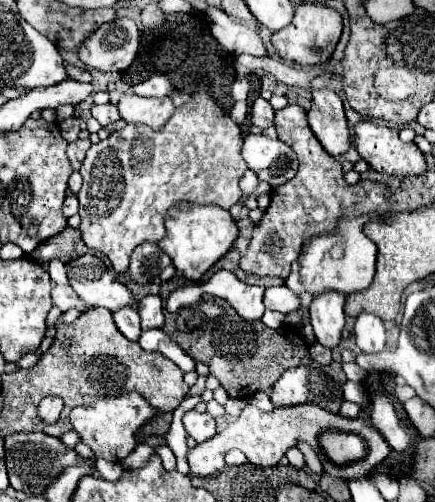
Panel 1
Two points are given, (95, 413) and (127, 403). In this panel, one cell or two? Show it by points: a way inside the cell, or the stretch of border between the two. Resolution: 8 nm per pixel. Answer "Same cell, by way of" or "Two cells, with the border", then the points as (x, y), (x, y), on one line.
Same cell, by way of (111, 410)

